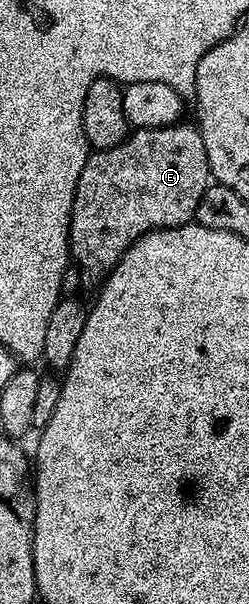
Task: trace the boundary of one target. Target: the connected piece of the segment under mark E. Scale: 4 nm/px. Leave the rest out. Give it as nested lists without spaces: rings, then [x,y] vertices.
[[[177,123],[158,127],[157,129],[138,129],[129,132],[128,137],[122,143],[118,143],[109,149],[98,149],[89,152],[86,159],[86,167],[82,167],[82,175],[78,175],[78,187],[74,191],[74,203],[72,204],[72,214],[70,215],[70,227],[68,228],[68,251],[71,260],[80,268],[80,277],[84,281],[89,281],[93,287],[99,286],[107,277],[108,272],[120,262],[122,255],[139,237],[144,233],[149,233],[155,229],[169,229],[179,225],[187,225],[195,218],[198,199],[208,190],[210,184],[210,174],[208,171],[208,160],[206,159],[206,143],[202,143],[202,135],[195,124]]]

